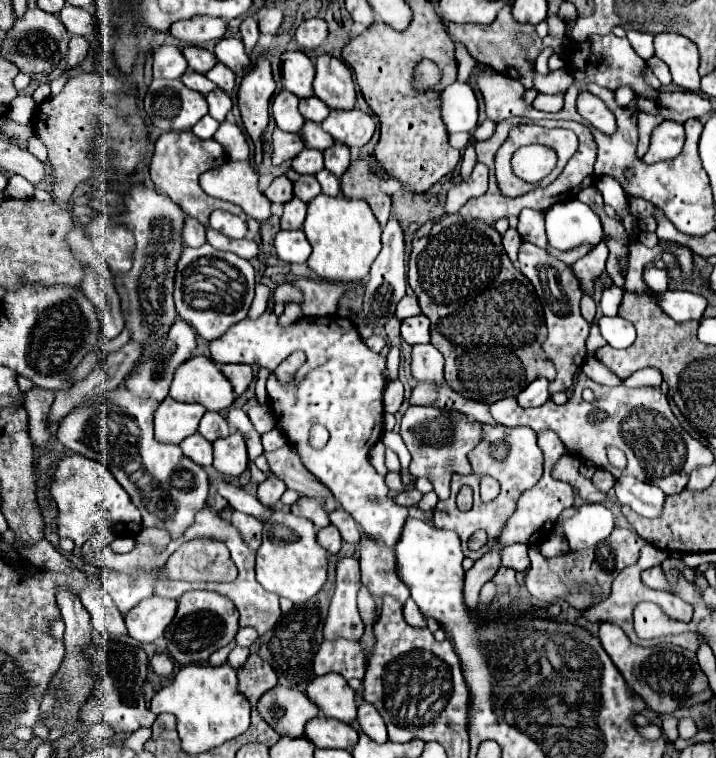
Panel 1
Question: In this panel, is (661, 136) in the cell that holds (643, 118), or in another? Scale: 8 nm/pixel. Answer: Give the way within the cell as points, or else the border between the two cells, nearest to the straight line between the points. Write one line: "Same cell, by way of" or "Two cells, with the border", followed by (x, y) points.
Two cells, with the border (641, 158), (646, 154), (646, 151), (648, 151), (652, 131), (660, 123), (662, 123), (663, 120)

